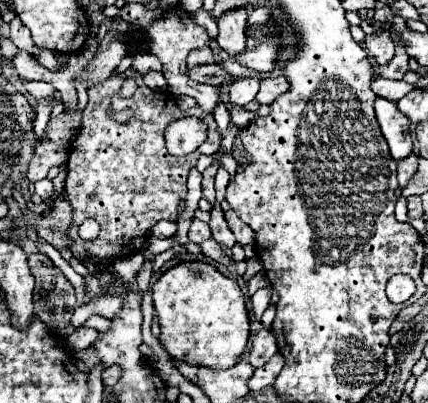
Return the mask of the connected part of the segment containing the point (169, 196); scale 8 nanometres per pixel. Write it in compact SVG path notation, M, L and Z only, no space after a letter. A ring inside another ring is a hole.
M125 74L111 76L103 86L95 86L89 90L89 104L83 112L81 132L71 144L69 160L67 160L67 180L63 196L69 200L73 208L73 222L67 232L71 240L71 252L77 260L81 260L91 274L99 274L103 268L111 266L115 258L137 254L139 240L149 236L149 230L159 220L177 222L179 202L187 196L187 176L191 168L197 164L201 154L212 156L219 150L221 134L211 116L209 138L205 140L193 154L187 156L171 156L165 148L163 130L177 116L201 116L203 110L195 106L189 112L183 112L175 96L169 98L163 90L147 88L143 76L137 74L133 80L137 82L137 92L131 98L121 98L119 90L123 80L129 78ZM107 108L113 112L121 112L125 108L133 110L133 120L129 124L119 124L115 120L107 120ZM85 218L93 218L99 222L99 236L91 242L79 238L77 230Z

